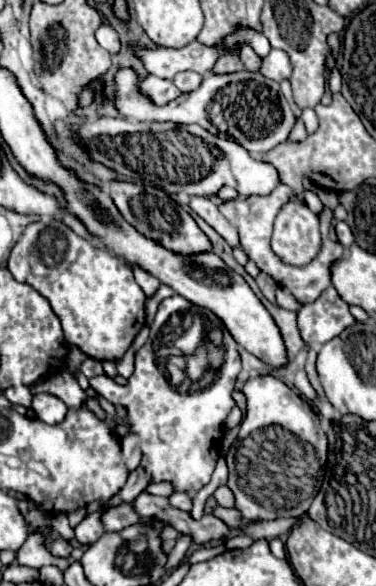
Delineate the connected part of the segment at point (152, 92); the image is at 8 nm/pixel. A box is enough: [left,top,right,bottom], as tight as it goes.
[139,76,181,106]

